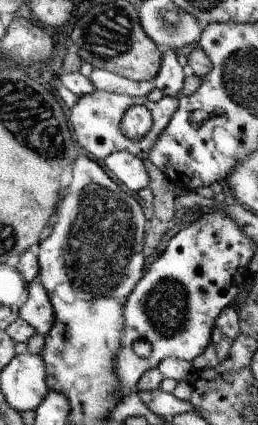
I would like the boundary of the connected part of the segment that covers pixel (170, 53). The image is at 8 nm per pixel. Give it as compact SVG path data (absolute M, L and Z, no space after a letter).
M165 50L163 57L162 68L159 74L154 78L153 86L156 87L164 97L178 97L182 96L181 92L184 86L184 71L182 66L178 63L176 55L178 50Z

